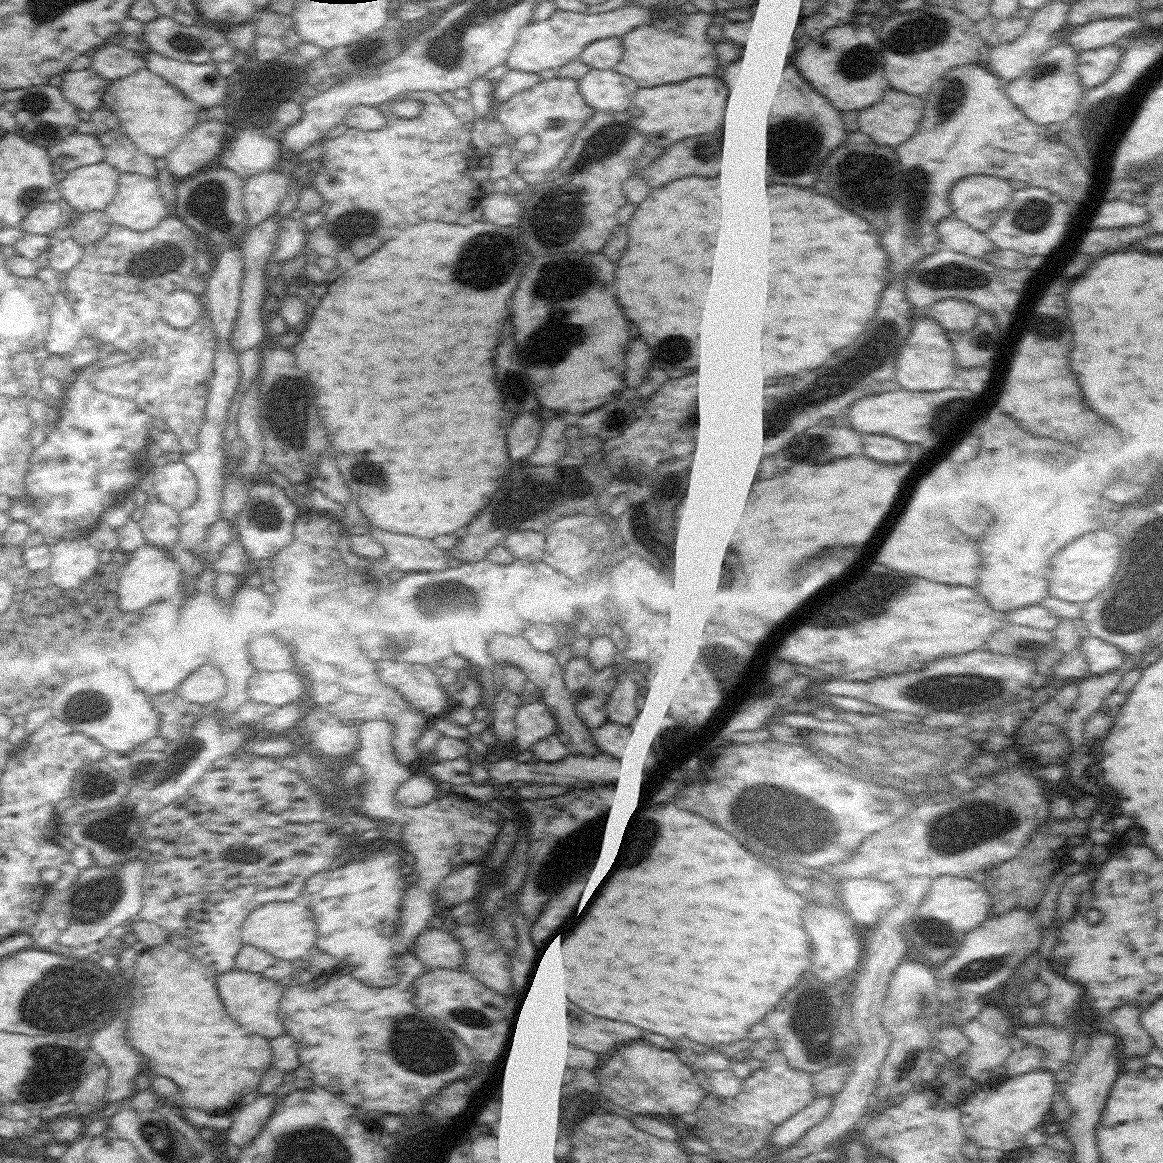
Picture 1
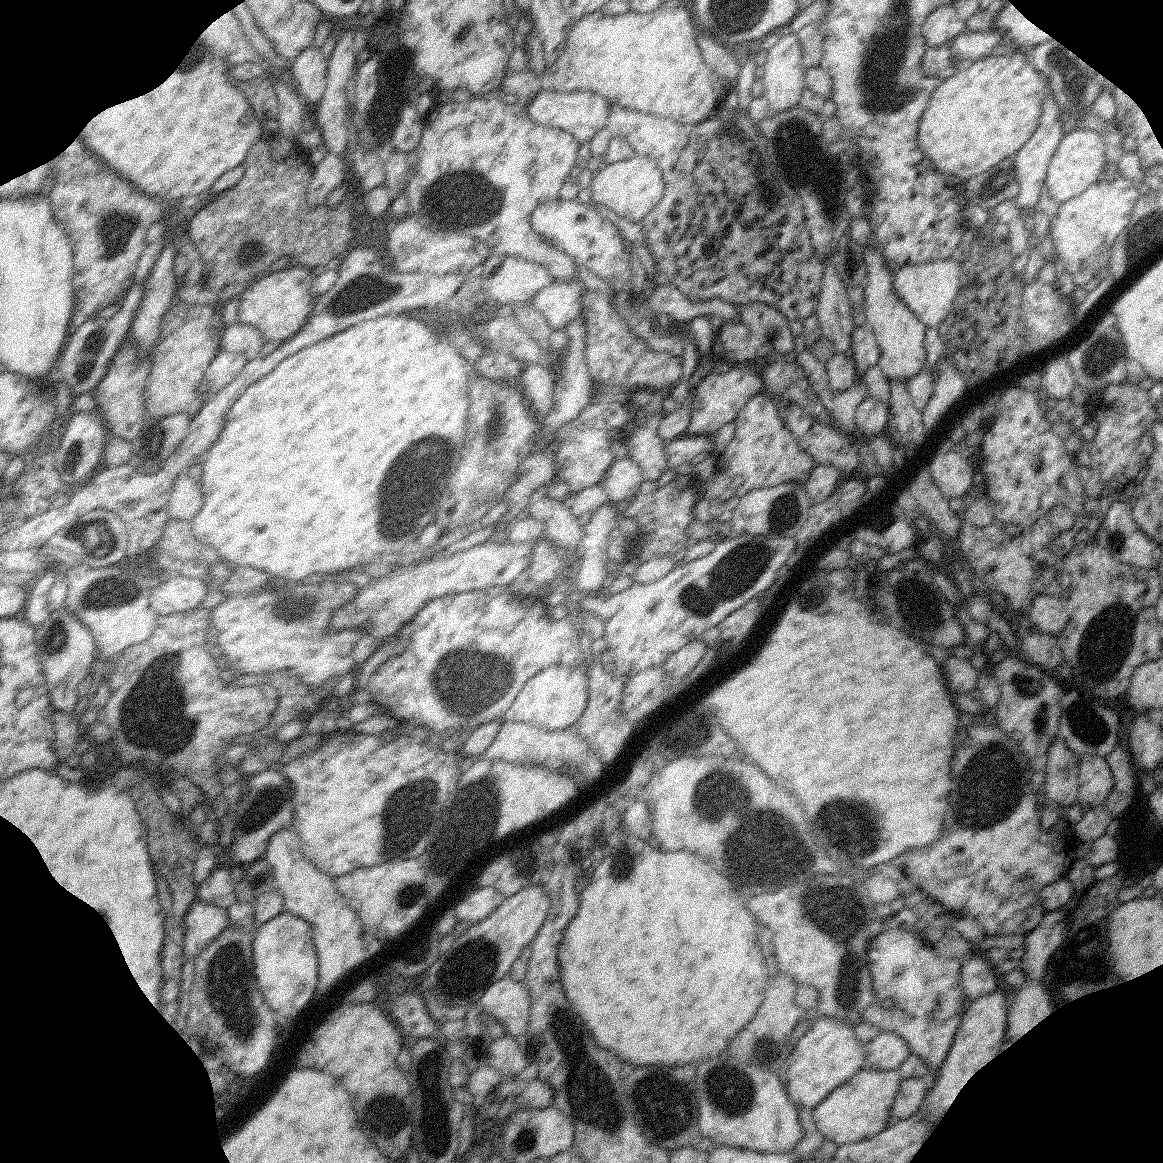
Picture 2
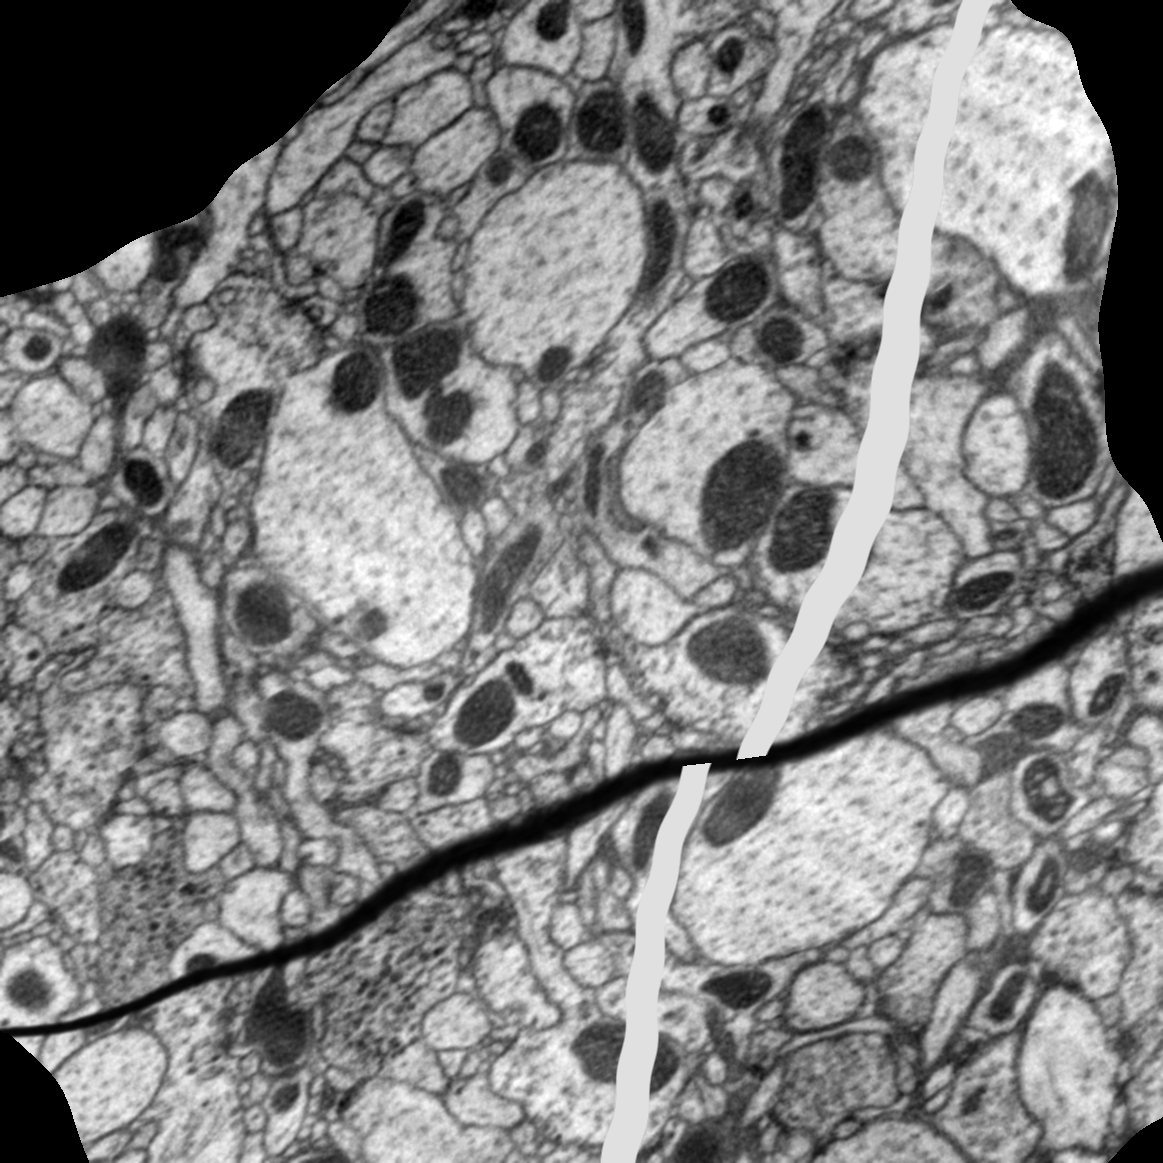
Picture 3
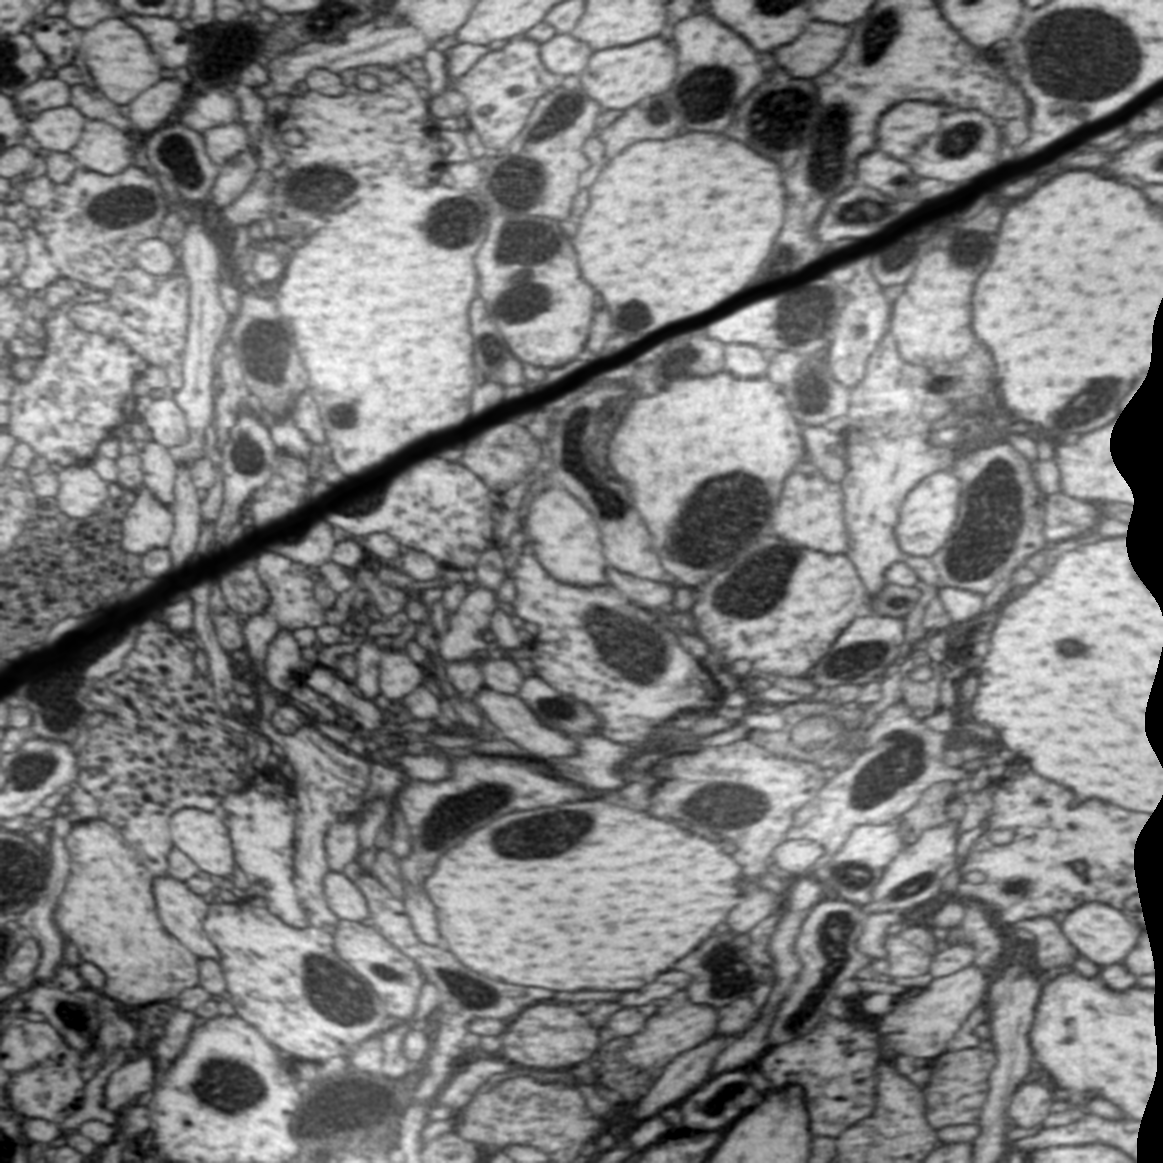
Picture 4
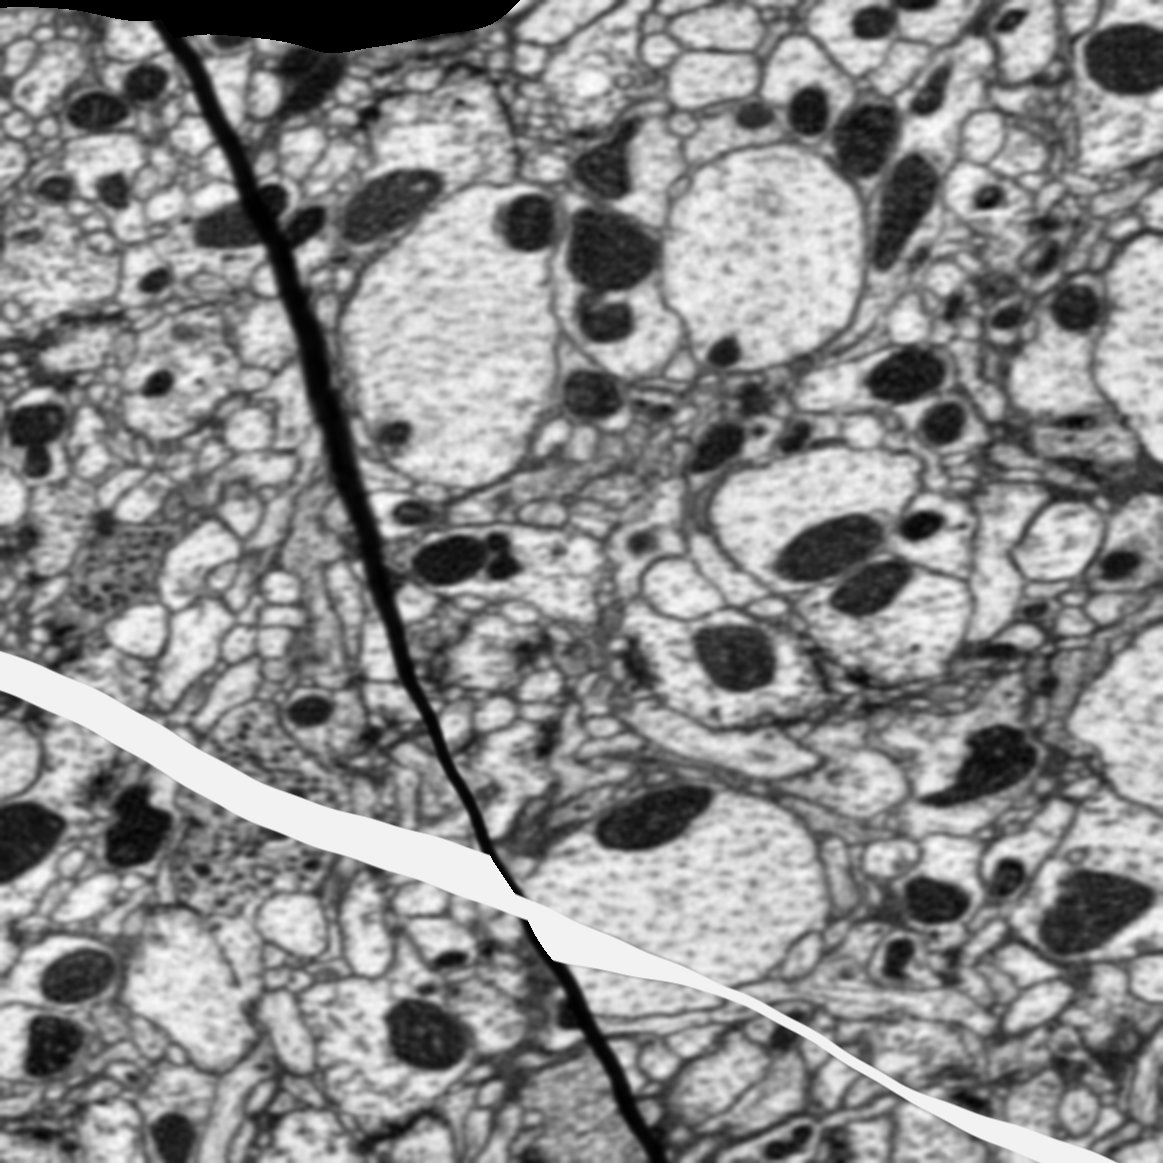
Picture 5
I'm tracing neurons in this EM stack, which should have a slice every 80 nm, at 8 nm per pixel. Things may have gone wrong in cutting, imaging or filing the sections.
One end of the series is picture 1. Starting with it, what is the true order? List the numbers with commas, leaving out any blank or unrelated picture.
1, 4, 3, 2, 5

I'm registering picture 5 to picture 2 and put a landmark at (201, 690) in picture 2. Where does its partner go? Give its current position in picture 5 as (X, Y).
(941, 761)

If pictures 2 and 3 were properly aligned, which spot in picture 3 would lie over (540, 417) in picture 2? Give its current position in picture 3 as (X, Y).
(612, 832)

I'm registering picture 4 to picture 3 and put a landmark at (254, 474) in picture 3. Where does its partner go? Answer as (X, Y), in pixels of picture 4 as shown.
(309, 236)

